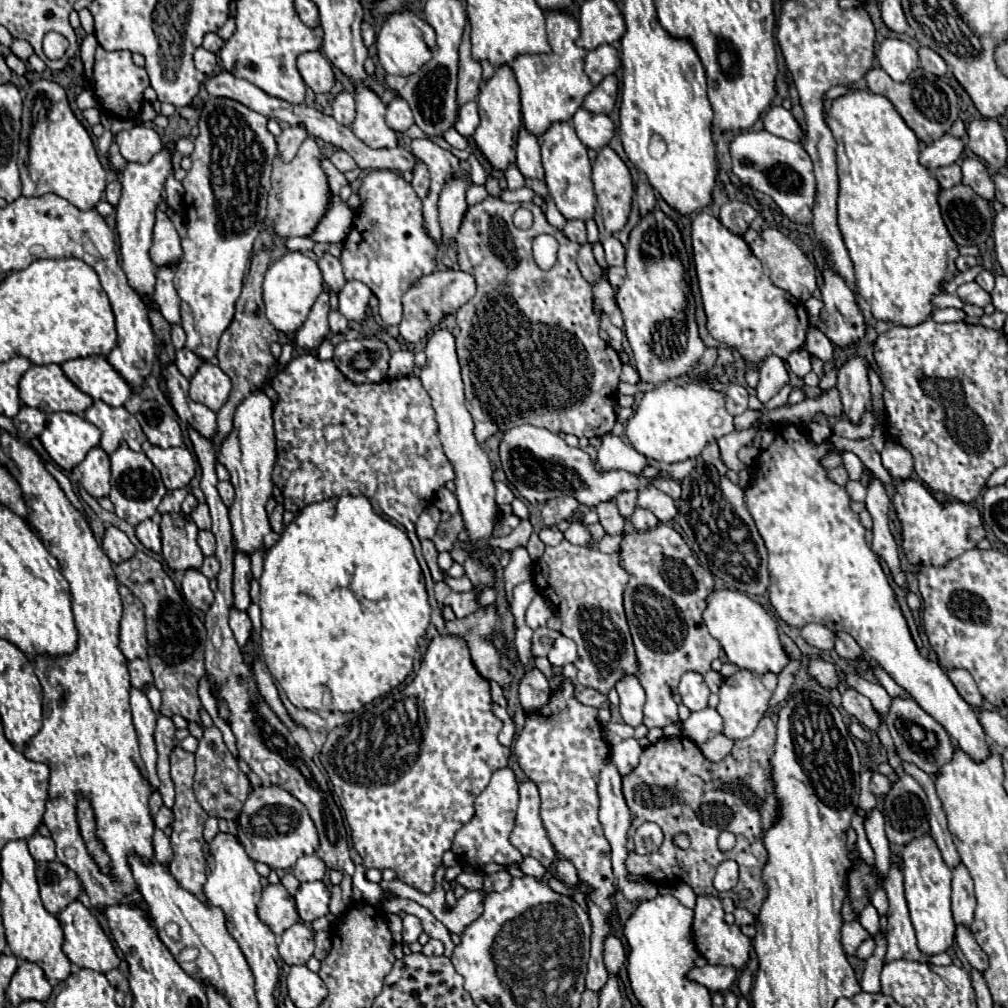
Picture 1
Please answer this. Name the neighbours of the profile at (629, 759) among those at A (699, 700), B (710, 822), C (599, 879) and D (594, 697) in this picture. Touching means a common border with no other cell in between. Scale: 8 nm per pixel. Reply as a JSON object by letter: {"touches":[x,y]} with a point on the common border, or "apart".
{"A":"apart","B":{"touches":[635,766]},"C":{"touches":[609,753]},"D":"apart"}

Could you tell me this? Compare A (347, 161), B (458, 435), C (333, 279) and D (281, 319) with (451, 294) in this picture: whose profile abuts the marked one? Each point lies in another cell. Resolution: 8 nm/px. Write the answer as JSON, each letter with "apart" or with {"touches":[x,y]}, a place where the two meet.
{"A":"apart","B":{"touches":[428,335]},"C":"apart","D":"apart"}

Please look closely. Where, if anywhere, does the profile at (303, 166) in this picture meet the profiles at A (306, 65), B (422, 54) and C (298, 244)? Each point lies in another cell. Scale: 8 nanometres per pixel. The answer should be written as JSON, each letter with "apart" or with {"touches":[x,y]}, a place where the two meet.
{"A":"apart","B":"apart","C":{"touches":[298,236]}}

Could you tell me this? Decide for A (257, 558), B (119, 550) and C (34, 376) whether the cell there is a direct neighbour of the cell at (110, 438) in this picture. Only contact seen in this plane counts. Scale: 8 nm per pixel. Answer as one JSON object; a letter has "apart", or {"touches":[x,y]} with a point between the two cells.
{"A":"apart","B":"apart","C":{"touches":[88,408]}}

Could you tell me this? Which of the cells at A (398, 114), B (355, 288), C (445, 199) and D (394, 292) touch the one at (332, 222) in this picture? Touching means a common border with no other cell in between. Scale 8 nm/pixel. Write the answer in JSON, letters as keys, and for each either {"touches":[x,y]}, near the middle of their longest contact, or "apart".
{"A":"apart","B":"apart","C":"apart","D":{"touches":[349,232]}}

